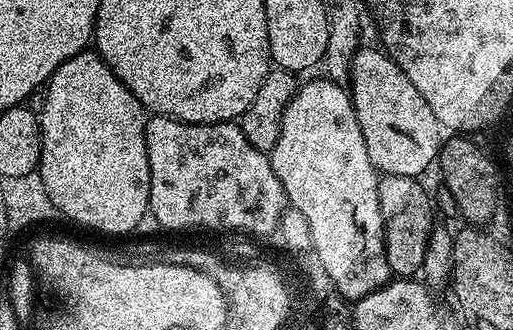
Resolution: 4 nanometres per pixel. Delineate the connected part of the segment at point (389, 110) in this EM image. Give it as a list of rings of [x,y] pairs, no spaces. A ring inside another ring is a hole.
[[[363,45],[358,48],[356,57],[352,57],[350,62],[350,77],[348,80],[348,90],[350,99],[354,102],[354,112],[360,121],[360,133],[364,133],[364,145],[368,145],[368,157],[372,161],[374,170],[382,175],[413,175],[422,177],[422,174],[429,169],[430,166],[435,166],[436,160],[439,158],[444,142],[444,128],[439,123],[436,113],[432,113],[432,109],[428,106],[428,101],[424,101],[424,97],[420,97],[420,89],[416,89],[416,85],[412,85],[412,81],[408,81],[408,77],[400,69],[400,65],[396,65],[396,61],[386,54],[385,50],[379,49],[377,46],[369,47]]]

